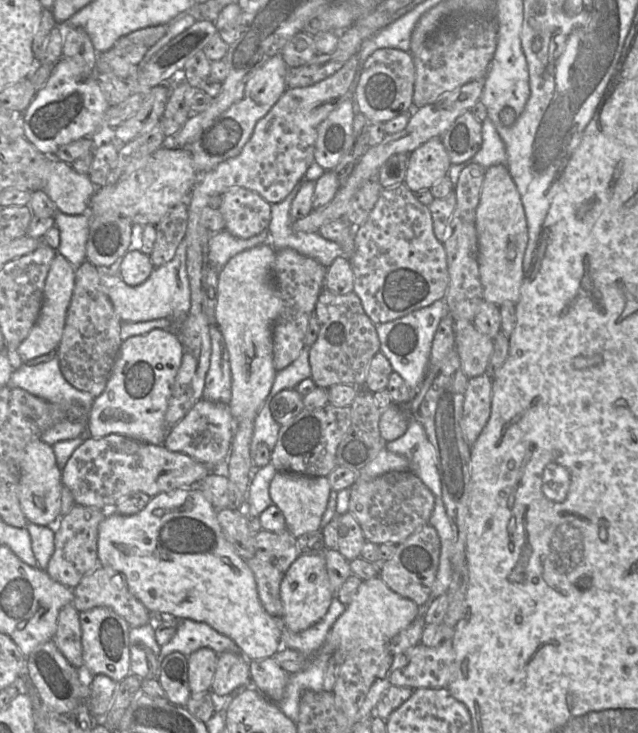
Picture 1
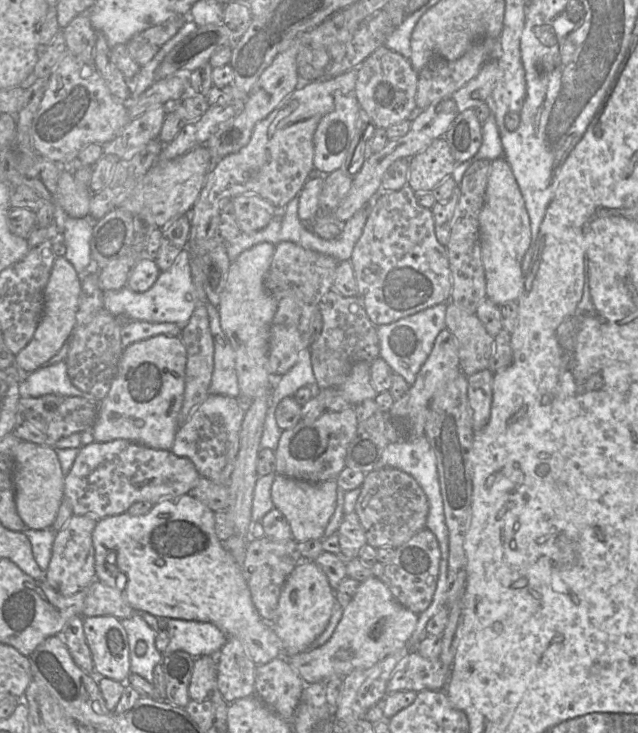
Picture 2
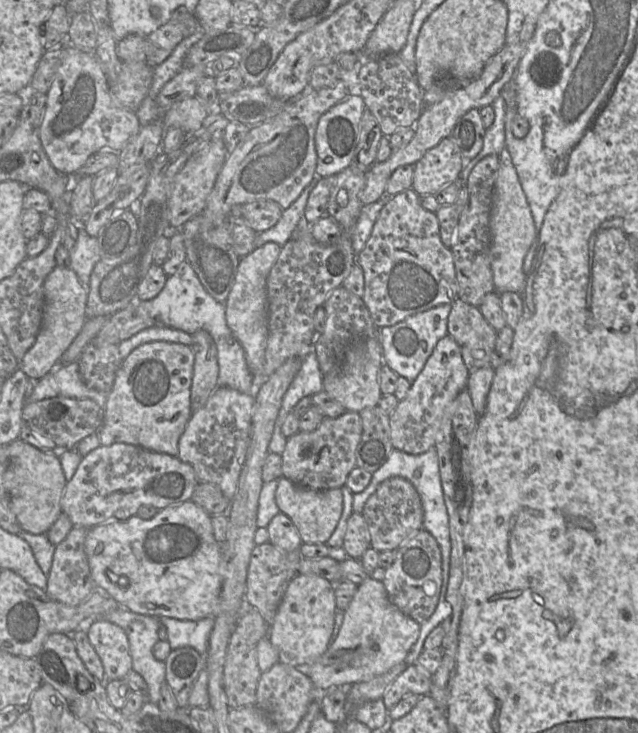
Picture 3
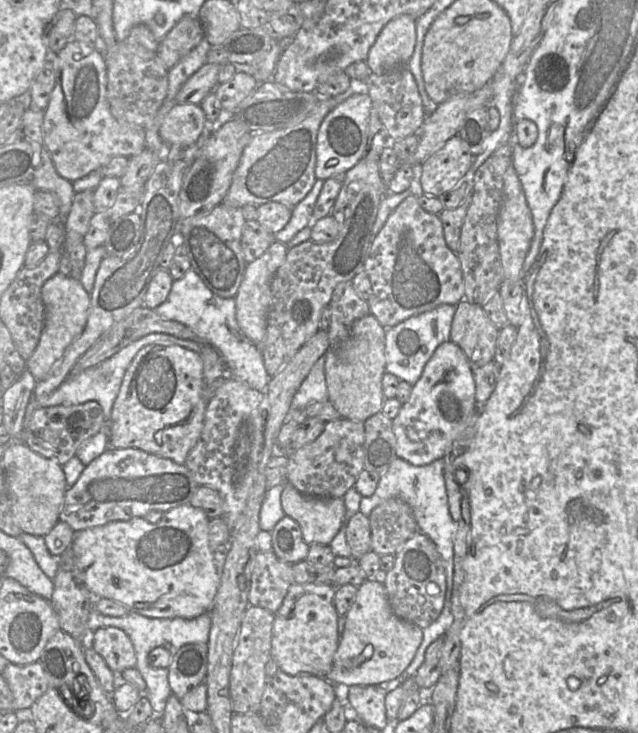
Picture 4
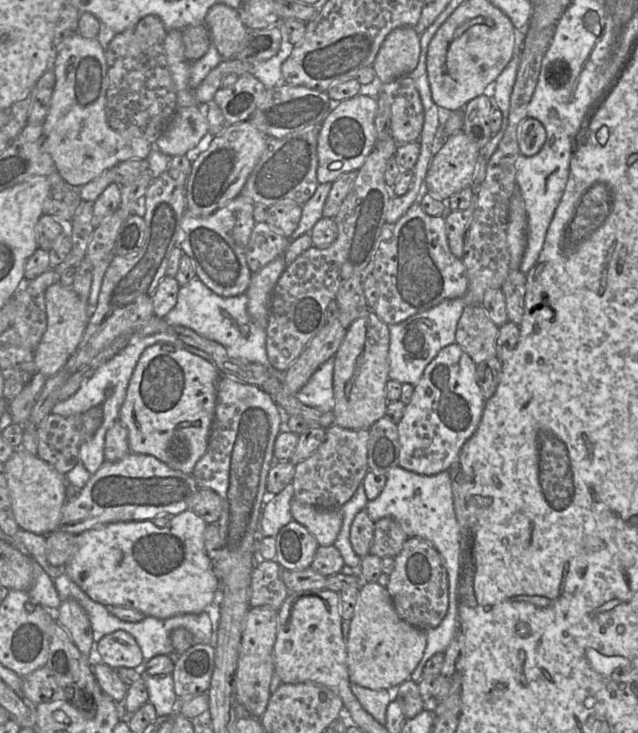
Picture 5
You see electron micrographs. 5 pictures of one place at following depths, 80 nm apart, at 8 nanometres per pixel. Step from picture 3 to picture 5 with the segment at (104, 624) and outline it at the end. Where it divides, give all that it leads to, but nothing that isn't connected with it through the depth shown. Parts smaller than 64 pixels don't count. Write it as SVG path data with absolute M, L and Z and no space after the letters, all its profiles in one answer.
M116 630L102 637L96 644L95 656L112 669L134 668L140 671L144 660L134 637L124 630Z

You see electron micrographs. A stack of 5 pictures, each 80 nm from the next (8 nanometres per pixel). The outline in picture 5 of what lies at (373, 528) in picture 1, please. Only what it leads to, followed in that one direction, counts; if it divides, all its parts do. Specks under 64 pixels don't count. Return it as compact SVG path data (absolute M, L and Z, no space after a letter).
M384 517L374 523L374 538L370 553L379 558L395 557L408 535L394 519Z

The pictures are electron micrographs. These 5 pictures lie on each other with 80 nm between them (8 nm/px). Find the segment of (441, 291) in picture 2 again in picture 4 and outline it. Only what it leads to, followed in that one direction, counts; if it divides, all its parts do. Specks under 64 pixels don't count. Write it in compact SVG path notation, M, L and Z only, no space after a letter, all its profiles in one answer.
M415 194L406 197L395 208L374 237L364 261L364 271L372 287L372 294L367 300L371 314L386 329L439 305L457 305L464 299L465 289L461 264L456 253L446 245L440 217L438 214L422 209L418 196Z

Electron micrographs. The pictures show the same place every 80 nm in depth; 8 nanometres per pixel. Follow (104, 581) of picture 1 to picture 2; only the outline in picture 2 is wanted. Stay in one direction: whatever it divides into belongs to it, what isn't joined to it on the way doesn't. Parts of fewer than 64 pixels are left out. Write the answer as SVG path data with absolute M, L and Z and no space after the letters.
M96 578L85 589L83 617L110 615L124 619L136 613L139 612L129 605L123 590L114 589Z

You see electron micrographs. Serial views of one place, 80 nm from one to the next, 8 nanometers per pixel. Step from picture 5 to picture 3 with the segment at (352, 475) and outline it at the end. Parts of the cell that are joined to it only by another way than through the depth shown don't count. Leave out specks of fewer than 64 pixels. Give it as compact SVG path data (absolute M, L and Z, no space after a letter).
M346 411L337 418L325 417L314 431L298 431L287 438L285 450L281 454L283 477L298 486L313 490L341 489L356 467L356 449L361 436L360 415L352 411Z

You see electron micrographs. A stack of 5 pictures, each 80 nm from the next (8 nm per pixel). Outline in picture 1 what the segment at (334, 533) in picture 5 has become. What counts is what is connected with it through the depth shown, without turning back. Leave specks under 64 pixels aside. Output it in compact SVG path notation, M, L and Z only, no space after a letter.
M277 472L270 482L269 493L273 504L283 513L287 530L295 537L321 530L321 520L325 513L332 489L327 477L311 477L291 472Z

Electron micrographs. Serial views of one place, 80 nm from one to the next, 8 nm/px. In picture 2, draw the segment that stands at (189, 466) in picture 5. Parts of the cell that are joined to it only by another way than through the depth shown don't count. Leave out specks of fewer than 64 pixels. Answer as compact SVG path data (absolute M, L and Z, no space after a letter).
M159 334L124 348L110 390L98 404L97 419L91 429L94 440L109 442L123 439L154 449L171 450L179 428L178 415L184 398L186 363L186 348L179 337Z

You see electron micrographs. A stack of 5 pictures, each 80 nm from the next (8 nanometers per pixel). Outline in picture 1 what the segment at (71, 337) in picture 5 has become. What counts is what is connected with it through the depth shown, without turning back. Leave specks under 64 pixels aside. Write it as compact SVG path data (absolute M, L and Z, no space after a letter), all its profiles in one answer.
M56 253L46 277L43 304L38 319L28 336L17 348L17 352L23 361L43 356L57 349L63 335L74 285L75 267L61 254Z

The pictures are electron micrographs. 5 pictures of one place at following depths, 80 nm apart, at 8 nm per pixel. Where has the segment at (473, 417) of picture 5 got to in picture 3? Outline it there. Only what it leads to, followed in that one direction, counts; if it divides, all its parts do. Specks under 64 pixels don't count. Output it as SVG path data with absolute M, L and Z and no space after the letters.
M448 334L440 339L426 361L406 397L398 402L389 416L391 443L394 449L411 455L419 455L436 448L437 434L440 431L446 409L458 394L468 388L470 372L467 369L460 346Z

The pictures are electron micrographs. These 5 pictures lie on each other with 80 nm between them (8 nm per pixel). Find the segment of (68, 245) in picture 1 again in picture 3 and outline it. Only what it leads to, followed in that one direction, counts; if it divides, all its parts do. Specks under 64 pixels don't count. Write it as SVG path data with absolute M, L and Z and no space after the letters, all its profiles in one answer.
M85 227L78 228L75 245L69 250L70 267L83 285L89 286L92 271L101 259L96 237L90 236Z

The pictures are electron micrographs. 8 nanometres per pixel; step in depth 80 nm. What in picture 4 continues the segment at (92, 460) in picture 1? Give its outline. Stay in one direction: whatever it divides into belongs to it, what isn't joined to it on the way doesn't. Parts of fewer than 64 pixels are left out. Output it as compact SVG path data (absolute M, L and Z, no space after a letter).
M108 447L86 465L75 484L67 488L59 520L79 532L112 521L144 518L152 510L164 513L189 503L198 486L186 465L136 448Z

